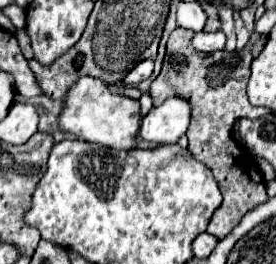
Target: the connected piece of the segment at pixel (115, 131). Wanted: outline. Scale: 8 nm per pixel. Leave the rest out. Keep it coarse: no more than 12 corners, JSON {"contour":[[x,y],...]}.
{"contour":[[81,77],[59,129],[113,149],[135,147],[139,101]]}

